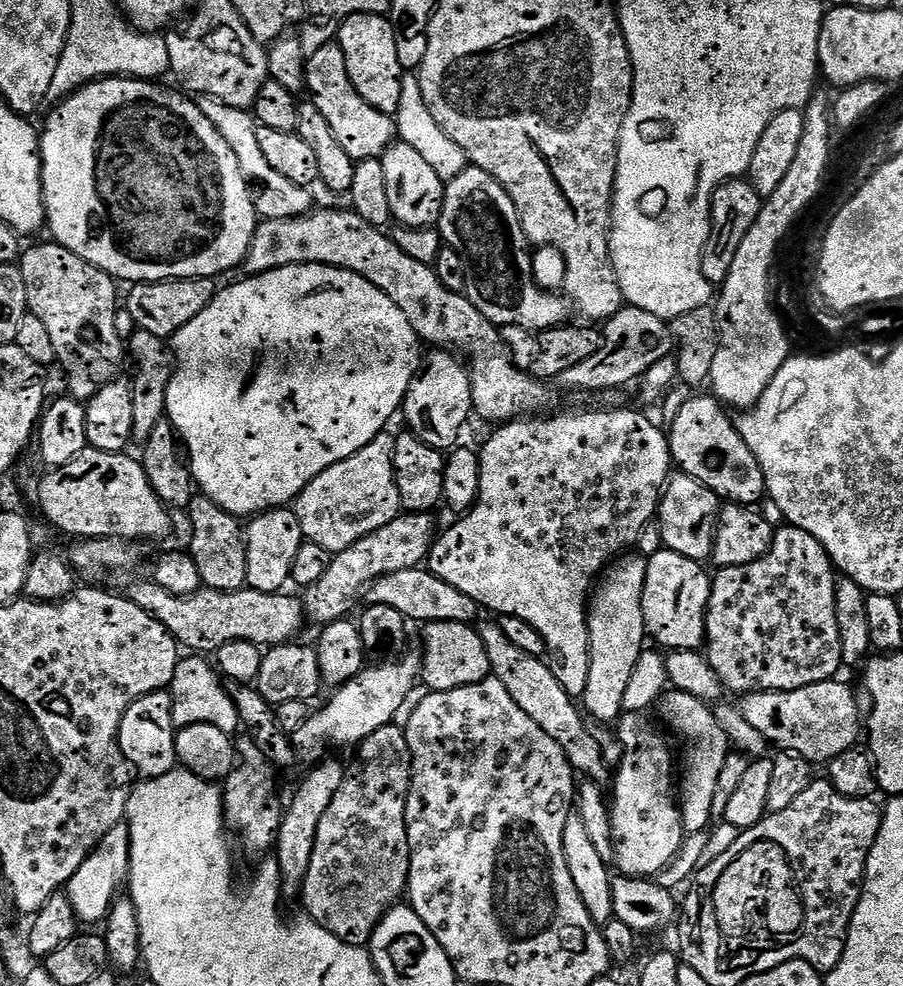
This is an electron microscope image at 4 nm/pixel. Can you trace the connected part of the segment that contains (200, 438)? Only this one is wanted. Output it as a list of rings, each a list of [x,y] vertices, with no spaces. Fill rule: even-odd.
[[[295,264],[243,279],[229,288],[221,287],[198,318],[190,318],[182,330],[170,337],[174,371],[172,383],[166,389],[166,416],[186,449],[197,489],[232,516],[251,518],[273,508],[291,505],[300,491],[322,474],[322,470],[334,466],[334,462],[342,462],[342,458],[350,458],[350,454],[358,454],[362,446],[389,427],[392,415],[401,411],[422,367],[422,341],[414,326],[406,322],[406,314],[394,306],[390,297],[382,294],[378,286],[366,282],[366,278],[345,268],[332,268],[329,264]]]

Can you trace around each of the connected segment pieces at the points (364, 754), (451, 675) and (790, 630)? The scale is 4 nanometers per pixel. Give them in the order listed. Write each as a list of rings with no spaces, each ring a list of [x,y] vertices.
[[[393,722],[374,730],[355,749],[356,761],[344,769],[342,786],[330,802],[330,810],[318,826],[310,870],[304,879],[302,901],[307,919],[318,922],[339,940],[355,948],[364,948],[372,939],[372,932],[380,920],[405,899],[410,878],[412,847],[408,841],[408,792],[412,789],[412,770],[408,758],[408,743],[404,728]]]
[[[434,622],[423,625],[424,652],[422,651],[422,684],[428,692],[445,692],[458,690],[462,686],[474,686],[474,682],[482,682],[493,675],[490,658],[486,658],[486,646],[482,646],[479,631],[472,624],[458,622]]]
[[[780,526],[775,529],[772,538],[772,551],[750,562],[744,566],[730,566],[719,569],[712,576],[712,589],[710,590],[710,602],[708,603],[708,613],[704,621],[706,628],[706,655],[710,666],[714,666],[714,674],[723,682],[725,689],[729,693],[740,692],[747,694],[750,692],[785,692],[786,690],[798,690],[802,686],[814,686],[818,682],[826,682],[837,675],[836,671],[842,668],[844,659],[842,658],[842,642],[838,634],[838,614],[834,614],[834,594],[836,593],[836,582],[838,573],[836,565],[826,554],[822,542],[814,538],[802,528],[793,526]]]

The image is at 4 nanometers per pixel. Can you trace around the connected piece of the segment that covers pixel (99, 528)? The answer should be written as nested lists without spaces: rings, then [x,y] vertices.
[[[85,448],[84,453],[80,456],[75,456],[70,462],[66,462],[61,468],[54,468],[45,471],[39,477],[38,483],[34,489],[34,495],[40,499],[40,510],[45,518],[53,524],[60,532],[65,532],[68,536],[76,536],[72,538],[111,538],[113,540],[126,540],[126,541],[140,541],[152,538],[154,536],[164,536],[172,528],[173,513],[167,508],[166,505],[160,501],[158,494],[154,494],[154,486],[150,486],[150,478],[146,478],[146,470],[143,463],[139,459],[131,460],[128,454],[124,452],[103,452],[97,448]]]

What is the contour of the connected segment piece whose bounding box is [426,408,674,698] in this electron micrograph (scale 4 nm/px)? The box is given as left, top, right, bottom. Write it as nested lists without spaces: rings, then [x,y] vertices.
[[[592,408],[589,412],[560,412],[557,416],[544,414],[539,418],[521,418],[511,422],[504,422],[488,441],[480,453],[480,489],[475,504],[459,517],[457,524],[452,524],[448,529],[439,533],[438,539],[428,553],[426,567],[433,572],[442,582],[450,582],[457,590],[472,588],[472,597],[481,609],[496,612],[497,617],[513,616],[523,618],[530,622],[538,633],[542,634],[545,651],[551,664],[549,668],[562,688],[574,698],[583,697],[588,684],[590,672],[590,644],[588,630],[588,610],[590,593],[600,574],[608,567],[609,563],[621,553],[627,553],[632,544],[640,536],[639,551],[649,557],[658,554],[664,548],[664,539],[660,533],[659,523],[653,522],[660,507],[660,498],[664,485],[670,479],[674,463],[671,454],[669,437],[665,429],[660,429],[648,416],[640,412],[631,412],[628,408]]]

